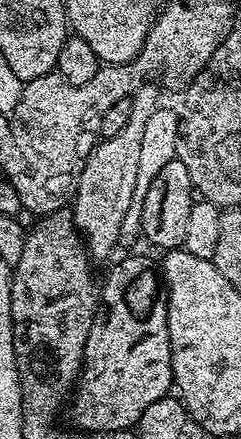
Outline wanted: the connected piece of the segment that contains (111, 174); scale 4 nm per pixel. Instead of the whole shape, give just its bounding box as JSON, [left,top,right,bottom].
[71,84,162,259]

